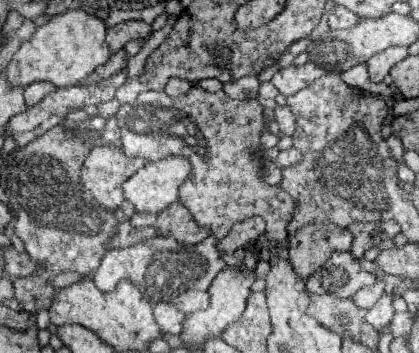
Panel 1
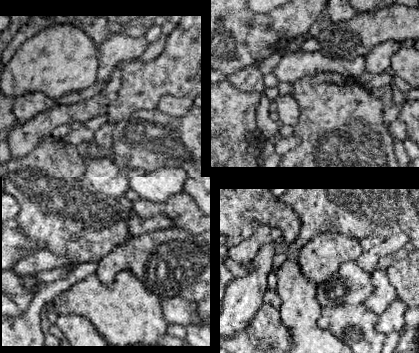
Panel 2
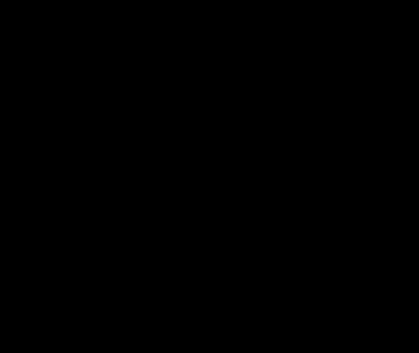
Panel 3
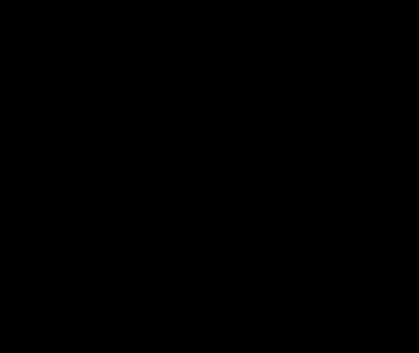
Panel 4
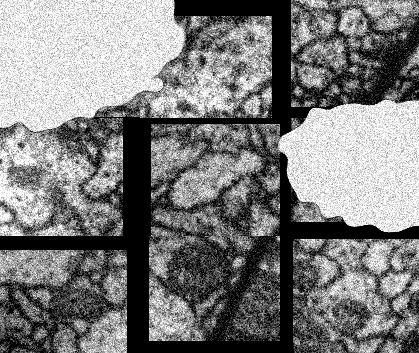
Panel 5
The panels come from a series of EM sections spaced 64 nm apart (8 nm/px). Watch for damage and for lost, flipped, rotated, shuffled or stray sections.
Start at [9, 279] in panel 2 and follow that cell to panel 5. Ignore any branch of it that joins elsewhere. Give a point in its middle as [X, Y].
[7, 324]

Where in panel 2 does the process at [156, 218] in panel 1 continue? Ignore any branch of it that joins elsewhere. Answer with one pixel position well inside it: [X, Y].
[185, 213]

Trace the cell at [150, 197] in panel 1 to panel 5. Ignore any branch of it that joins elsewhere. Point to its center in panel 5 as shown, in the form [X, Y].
[199, 185]

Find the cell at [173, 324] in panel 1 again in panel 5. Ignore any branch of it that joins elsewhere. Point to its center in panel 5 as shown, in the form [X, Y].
[273, 316]

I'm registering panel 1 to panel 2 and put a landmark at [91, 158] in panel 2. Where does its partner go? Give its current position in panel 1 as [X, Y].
[100, 142]

